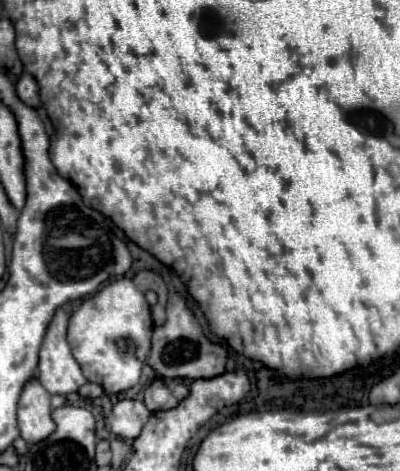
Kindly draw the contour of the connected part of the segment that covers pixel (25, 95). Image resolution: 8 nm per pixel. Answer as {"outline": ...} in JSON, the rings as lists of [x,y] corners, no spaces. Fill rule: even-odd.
{"outline":[[[22,73],[18,83],[16,83],[16,93],[18,97],[28,105],[28,107],[40,107],[40,97],[38,97],[38,85],[36,79],[30,73]]]}

